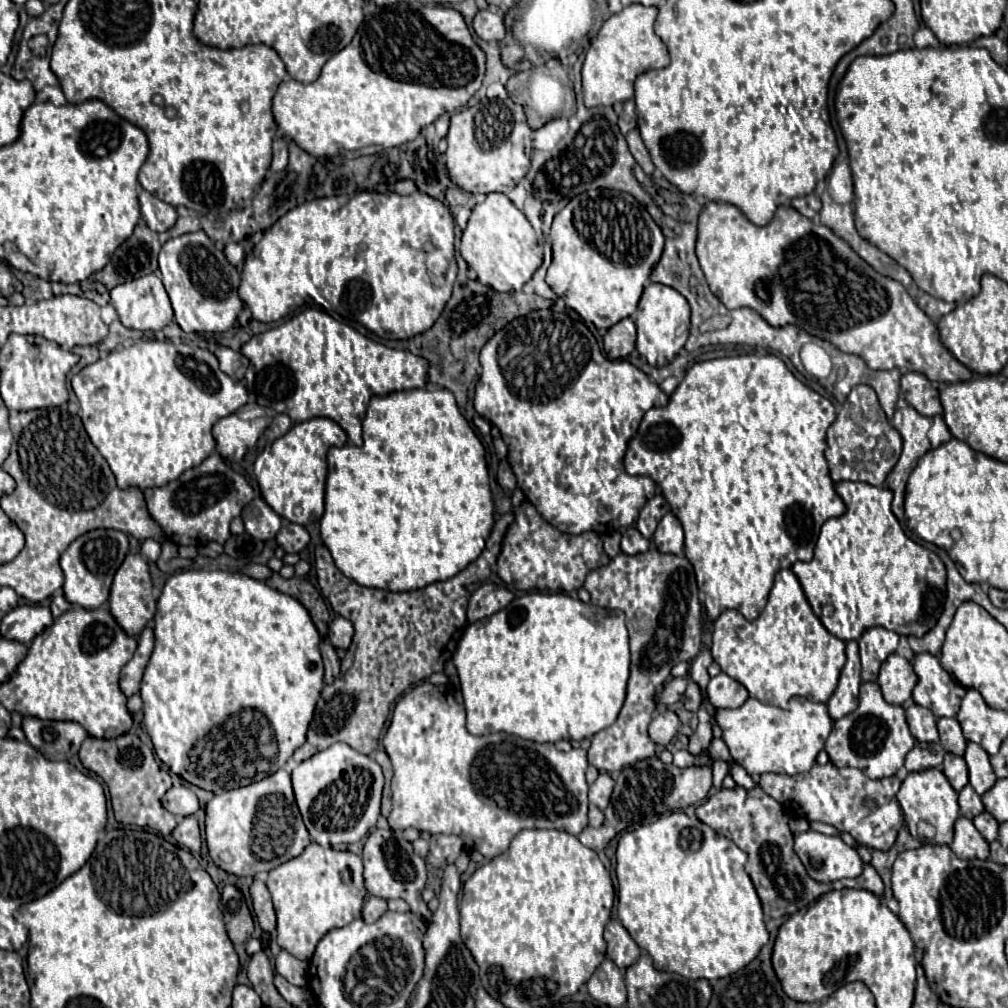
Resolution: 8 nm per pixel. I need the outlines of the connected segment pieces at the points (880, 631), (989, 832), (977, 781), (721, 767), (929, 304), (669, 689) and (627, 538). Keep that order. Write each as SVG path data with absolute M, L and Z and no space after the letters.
M869 628L859 638L859 652L863 662L863 674L861 678L865 682L875 682L881 662L897 650L899 634L885 630L885 628Z
M981 812L979 816L975 816L975 818L973 818L973 824L975 824L975 828L979 830L979 834L981 834L987 842L997 840L999 822L997 822L989 812Z
M975 742L967 744L965 750L965 762L969 766L969 784L973 786L973 790L981 796L985 794L997 780L991 764L989 764L989 754Z
M715 760L715 762L713 762L712 787L720 789L722 787L722 781L725 776L727 776L727 764L725 764L723 760Z
M925 292L919 294L917 304L919 304L919 308L921 308L933 322L937 322L941 316L949 314L949 312L955 308L954 303L948 303L939 300L939 298L933 298L931 294L925 294Z
M687 674L681 676L681 678L673 678L673 680L665 686L665 690L663 690L663 702L665 702L665 704L677 702L677 700L685 694L687 682L689 682L689 676L687 676Z
M629 526L623 532L623 540L621 540L621 550L625 554L639 554L645 552L649 548L649 540L641 536L641 532L635 526Z

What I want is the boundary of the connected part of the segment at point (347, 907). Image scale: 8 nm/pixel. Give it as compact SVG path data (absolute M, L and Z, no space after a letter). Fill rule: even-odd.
M311 842L297 858L273 868L267 876L267 888L277 912L277 944L299 960L311 960L317 942L333 928L343 928L361 916L363 898L363 862L361 856L345 850L324 848Z

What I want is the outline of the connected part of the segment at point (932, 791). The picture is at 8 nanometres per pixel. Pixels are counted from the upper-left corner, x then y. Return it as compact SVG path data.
M927 768L921 772L909 772L907 778L901 782L901 790L897 792L897 800L905 814L905 824L909 832L917 838L917 822L925 820L937 828L937 836L933 844L951 844L953 840L953 824L959 816L959 802L957 792L951 788L949 780L939 768Z

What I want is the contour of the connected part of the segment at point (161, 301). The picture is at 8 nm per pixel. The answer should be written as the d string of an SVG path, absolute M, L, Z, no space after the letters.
M147 274L131 282L117 284L111 290L111 304L117 310L121 324L133 330L155 330L157 332L157 330L163 330L173 320L173 308L171 308L167 290L163 288L163 282L155 274Z

